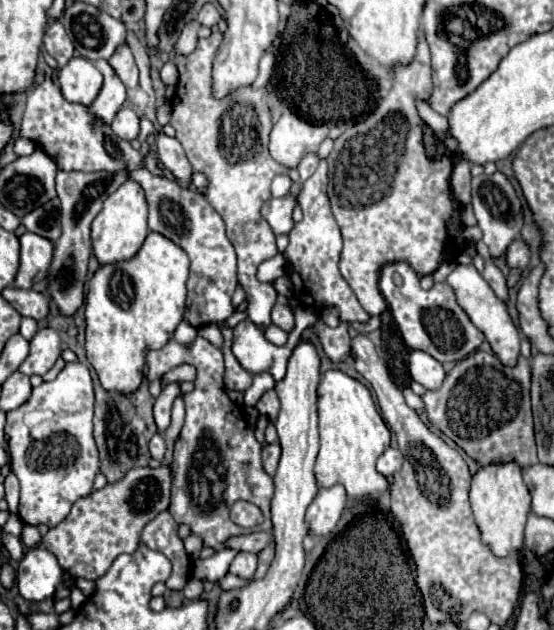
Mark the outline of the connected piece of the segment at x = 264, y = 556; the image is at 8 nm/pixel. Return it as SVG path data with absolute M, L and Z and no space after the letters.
M269 542L257 556L259 556L259 566L257 566L255 578L263 578L263 574L267 572L267 568L269 568L269 564L271 564L271 558L275 556L275 546L273 546L273 542Z

